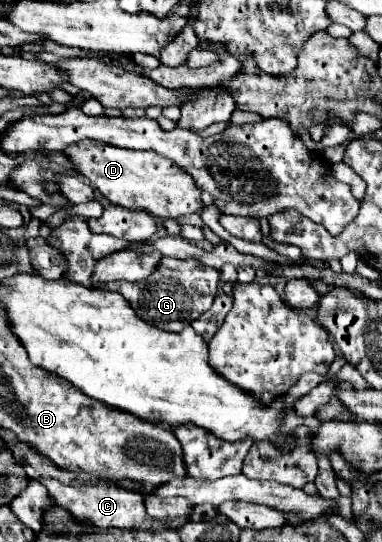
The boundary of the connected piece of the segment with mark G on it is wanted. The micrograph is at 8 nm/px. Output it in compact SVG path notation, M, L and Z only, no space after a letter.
M164 257L160 269L152 275L152 285L130 285L130 291L124 291L124 295L136 311L146 313L146 321L150 325L164 331L182 331L198 315L206 313L212 307L218 283L220 273L196 259L174 261L170 257Z

